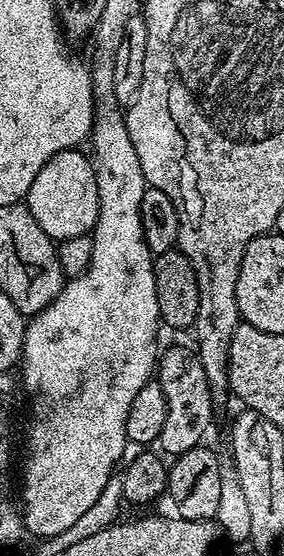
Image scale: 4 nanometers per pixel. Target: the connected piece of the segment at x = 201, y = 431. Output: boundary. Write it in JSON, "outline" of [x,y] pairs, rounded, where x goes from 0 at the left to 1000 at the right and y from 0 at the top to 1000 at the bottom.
{"outline":[[[602,626],[570,635],[553,647],[553,682],[567,701],[581,701],[581,719],[595,745],[581,745],[581,766],[553,793],[602,824],[630,822],[665,809],[704,804],[743,770],[743,754],[764,743],[764,732],[739,712],[739,691],[722,664],[683,638],[658,640],[644,626]]]}

